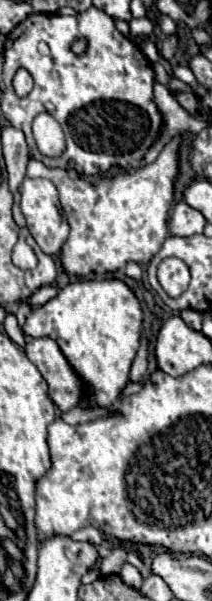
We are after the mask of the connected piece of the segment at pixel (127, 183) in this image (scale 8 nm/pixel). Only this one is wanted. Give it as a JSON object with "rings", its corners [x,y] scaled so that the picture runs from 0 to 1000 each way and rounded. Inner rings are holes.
{"rings":[[[825,228],[778,248],[750,255],[741,268],[712,275],[684,275],[608,286],[552,288],[542,295],[373,295],[363,288],[325,288],[297,281],[241,281],[212,278],[193,268],[146,265],[127,275],[127,295],[212,295],[259,304],[278,318],[278,334],[297,344],[297,354],[325,368],[335,388],[288,414],[288,441],[316,458],[335,461],[410,461],[429,454],[552,454],[580,448],[608,434],[637,434],[656,441],[684,441],[750,421],[769,411],[769,401],[788,398],[788,364],[797,364],[797,341],[816,331],[816,298],[835,295],[835,245],[844,231]]]}

